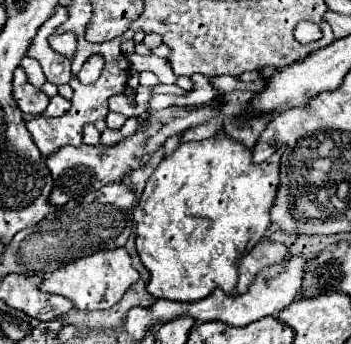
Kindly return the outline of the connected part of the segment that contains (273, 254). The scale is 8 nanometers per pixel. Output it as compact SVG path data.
M259 241L251 251L247 251L243 255L243 259L239 261L239 281L235 287L235 293L245 293L247 287L251 285L251 281L255 279L255 275L273 263L281 263L287 257L287 247L283 243L277 241Z

